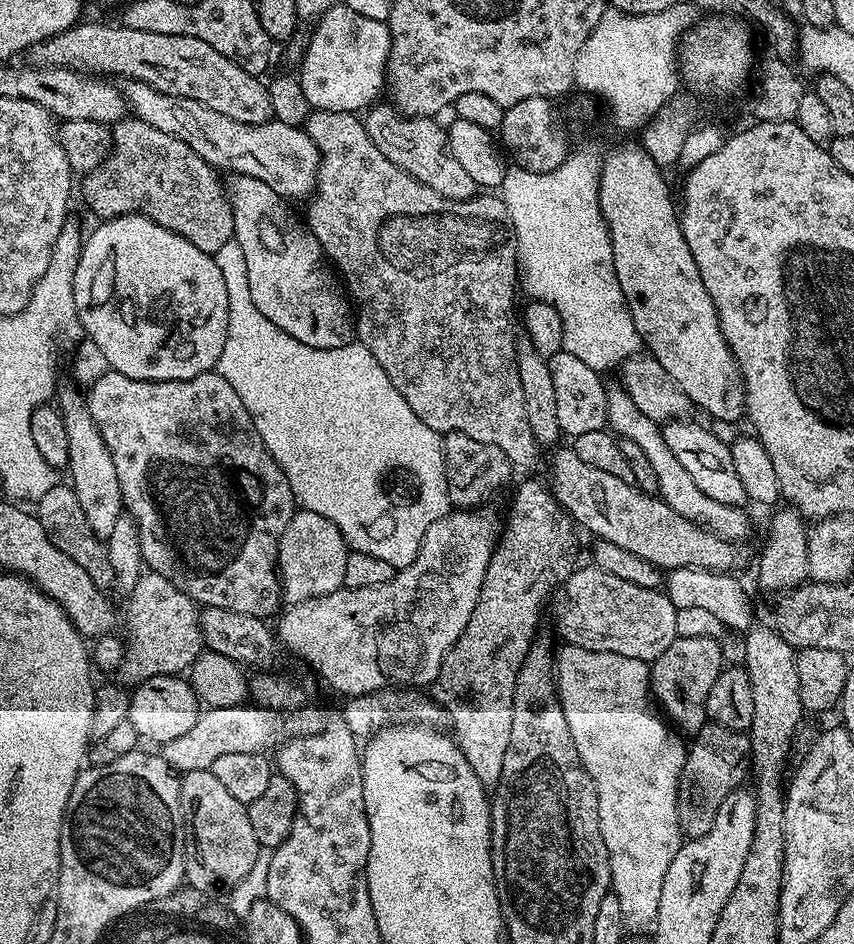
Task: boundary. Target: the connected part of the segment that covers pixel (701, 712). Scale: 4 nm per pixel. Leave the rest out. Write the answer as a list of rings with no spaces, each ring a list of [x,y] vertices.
[[[679,635],[664,650],[649,669],[649,687],[653,697],[662,704],[671,723],[681,733],[695,734],[707,723],[705,704],[710,689],[716,683],[725,665],[721,646],[710,636]]]

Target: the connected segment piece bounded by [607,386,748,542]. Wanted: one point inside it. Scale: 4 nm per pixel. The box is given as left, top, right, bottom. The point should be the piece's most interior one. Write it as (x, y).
(673, 483)

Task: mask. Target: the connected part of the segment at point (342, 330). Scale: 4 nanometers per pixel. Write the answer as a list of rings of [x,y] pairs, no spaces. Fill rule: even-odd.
[[[237,172],[227,177],[226,191],[234,214],[234,238],[246,258],[254,306],[300,344],[334,350],[353,343],[353,305],[307,223],[292,213],[291,203],[270,190],[266,182]]]

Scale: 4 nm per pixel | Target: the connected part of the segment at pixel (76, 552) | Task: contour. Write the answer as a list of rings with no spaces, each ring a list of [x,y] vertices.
[[[58,482],[50,490],[46,490],[46,494],[35,501],[34,514],[42,522],[42,530],[46,530],[50,542],[54,542],[54,546],[58,546],[58,550],[62,550],[62,554],[67,554],[73,562],[78,562],[78,566],[82,566],[82,570],[90,574],[94,586],[107,589],[113,583],[108,545],[98,539],[94,530],[90,530],[90,522],[86,522],[86,510],[82,510],[78,494],[74,494],[71,486]]]

